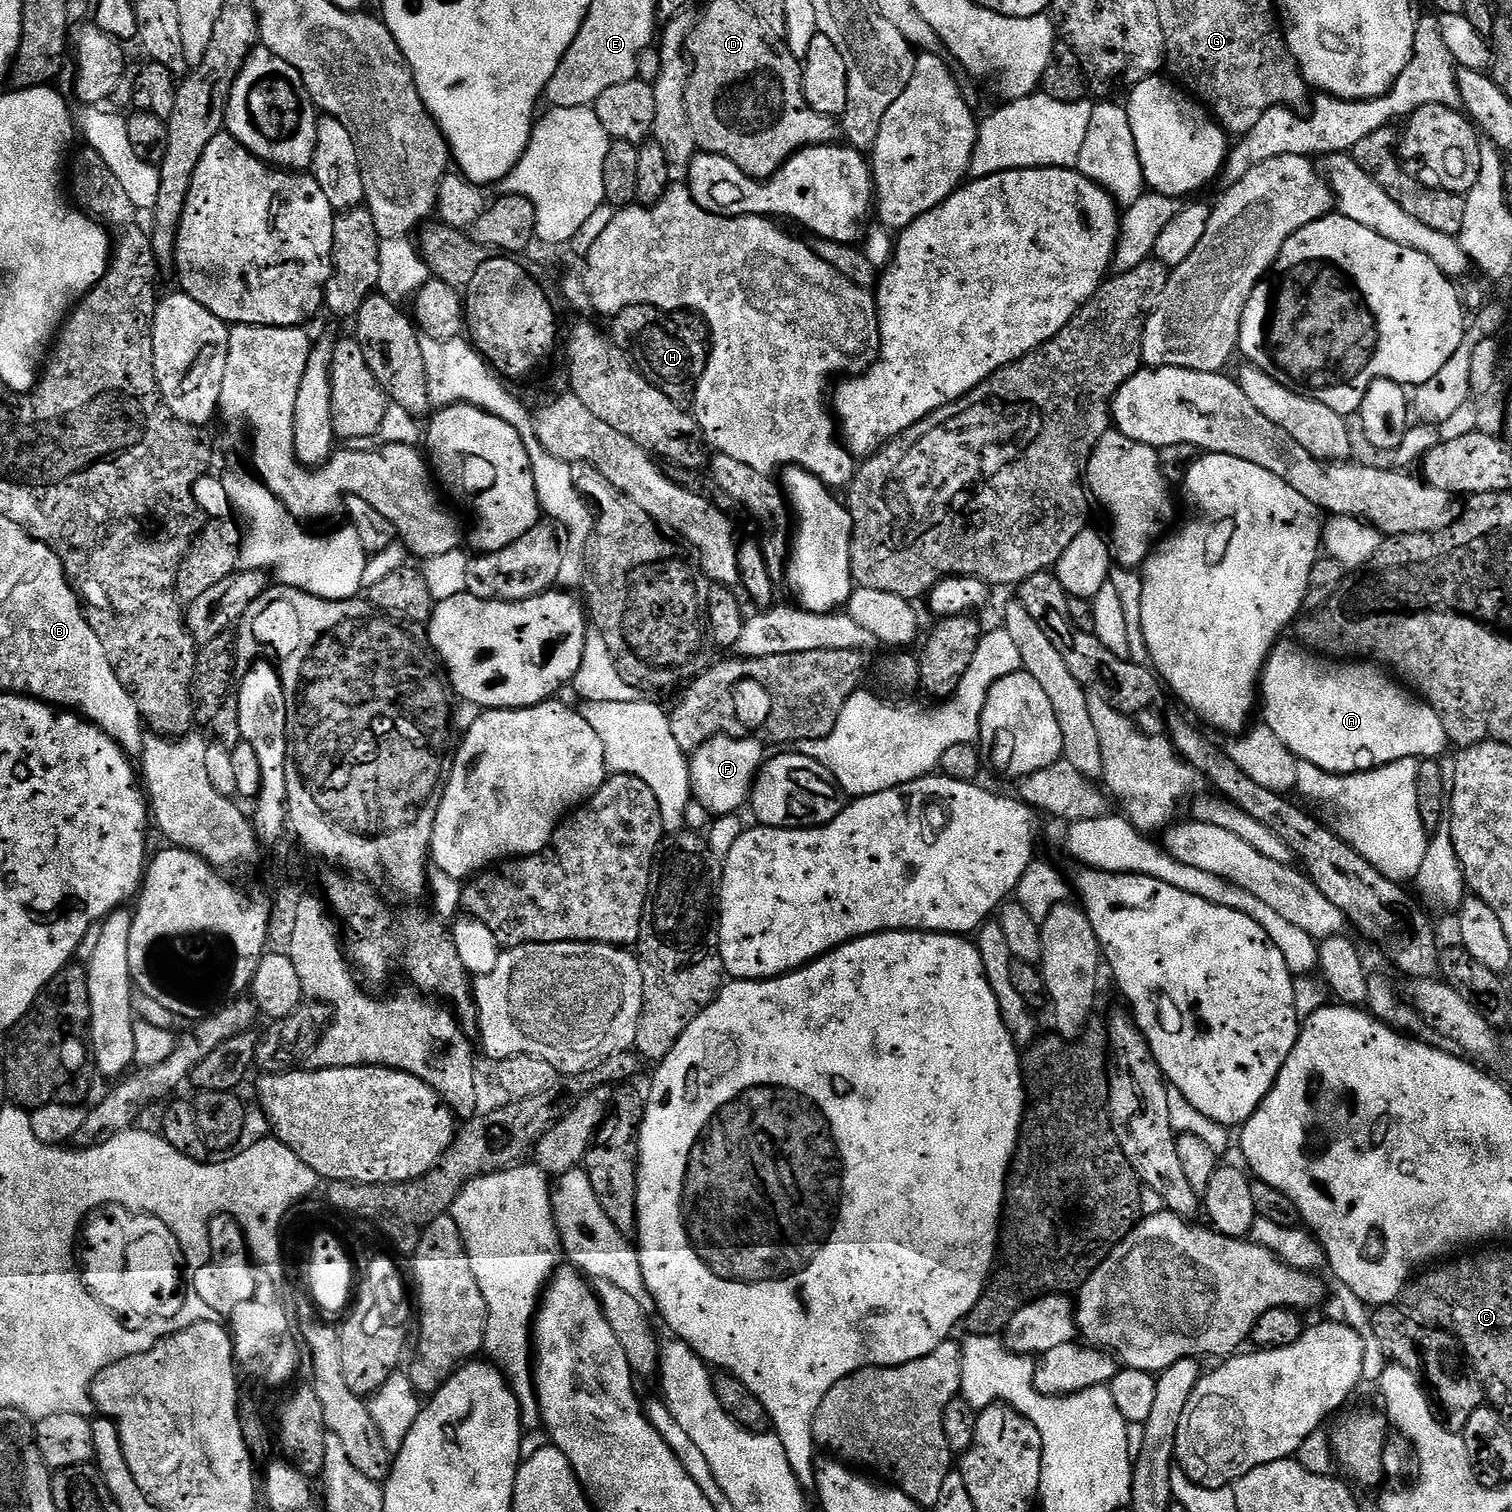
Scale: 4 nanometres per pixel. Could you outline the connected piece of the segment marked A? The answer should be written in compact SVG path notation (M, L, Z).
M1288 638L1281 639L1272 648L1268 655L1268 661L1264 663L1264 671L1260 673L1260 687L1258 689L1258 704L1264 707L1263 723L1270 730L1278 734L1278 738L1293 752L1297 760L1305 760L1314 766L1318 766L1322 772L1330 772L1333 776L1353 776L1356 772L1372 772L1375 768L1381 768L1387 764L1393 764L1399 760L1435 760L1443 757L1450 748L1450 741L1446 734L1446 726L1442 726L1442 718L1423 700L1417 698L1407 687L1401 686L1385 669L1372 662L1337 662L1332 658L1325 658L1315 652L1308 651L1299 643L1291 644Z

